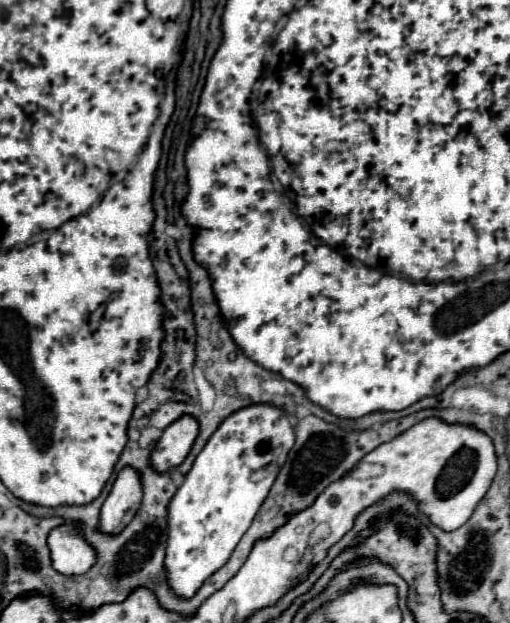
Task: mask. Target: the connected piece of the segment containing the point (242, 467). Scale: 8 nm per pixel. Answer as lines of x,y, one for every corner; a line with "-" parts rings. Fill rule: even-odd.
252,403
220,423
168,507
166,573
176,595
192,597
204,579
228,561
268,497
294,441
290,415
270,403

